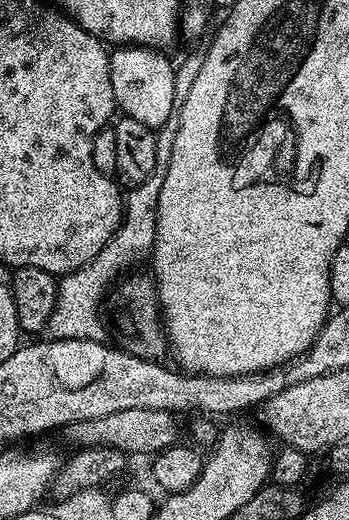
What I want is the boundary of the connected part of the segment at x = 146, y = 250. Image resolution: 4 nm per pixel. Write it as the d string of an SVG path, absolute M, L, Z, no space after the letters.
M172 116L165 121L157 135L157 166L156 172L141 186L130 189L125 196L125 211L119 229L115 231L115 237L98 252L85 266L81 266L76 272L68 272L59 280L59 293L57 294L57 306L51 315L50 331L56 337L64 340L98 340L104 334L103 324L99 321L99 308L104 307L105 297L109 289L116 283L120 274L134 269L138 260L146 261L151 255L151 249L155 247L155 235L157 234L157 198L161 198L161 184L163 173L169 166L169 158L173 150L173 142L177 138L179 129L179 117Z

